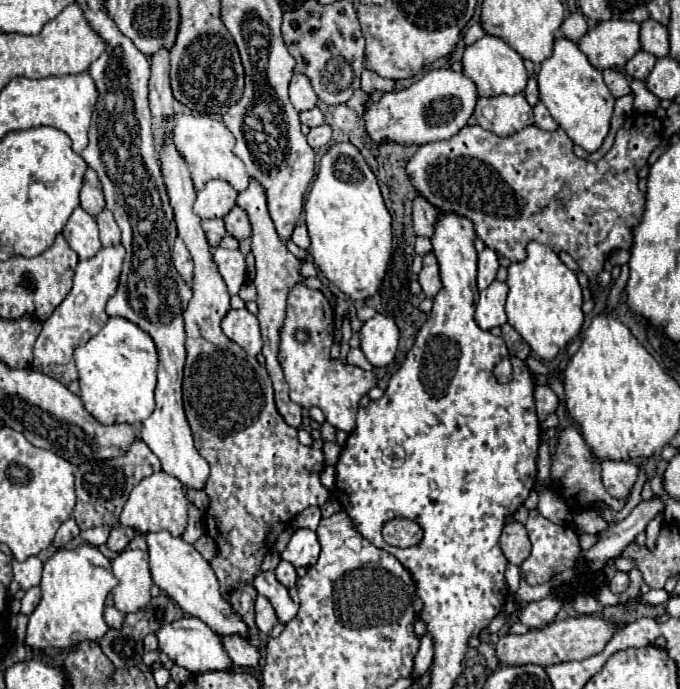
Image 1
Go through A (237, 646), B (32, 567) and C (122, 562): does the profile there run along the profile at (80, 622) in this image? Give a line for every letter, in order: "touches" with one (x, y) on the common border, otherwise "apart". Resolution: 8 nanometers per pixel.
A: apart
B: touches (42, 571)
C: touches (114, 577)

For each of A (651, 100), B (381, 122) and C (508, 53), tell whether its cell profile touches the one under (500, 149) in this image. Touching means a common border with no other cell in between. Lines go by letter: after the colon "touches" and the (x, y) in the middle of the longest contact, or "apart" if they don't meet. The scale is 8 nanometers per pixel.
A: touches (644, 112)
B: touches (443, 139)
C: apart

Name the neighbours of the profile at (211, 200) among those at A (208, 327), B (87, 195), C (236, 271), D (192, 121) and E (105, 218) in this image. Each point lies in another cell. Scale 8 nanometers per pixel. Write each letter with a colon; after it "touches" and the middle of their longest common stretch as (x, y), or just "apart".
A: touches (193, 209)
B: apart
C: apart
D: touches (220, 179)
E: apart

